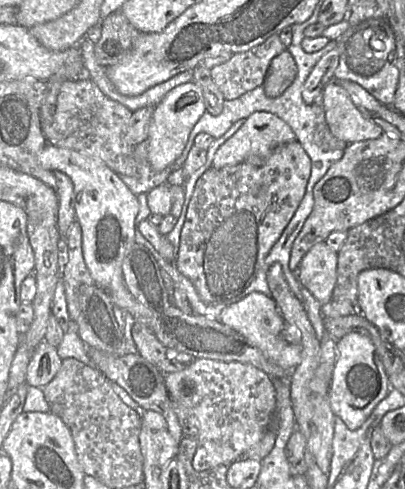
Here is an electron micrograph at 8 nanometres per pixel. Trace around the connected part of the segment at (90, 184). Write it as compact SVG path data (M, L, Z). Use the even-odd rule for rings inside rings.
M46 144L38 155L38 162L44 169L63 172L73 183L75 220L81 226L83 256L95 283L109 293L114 305L129 311L136 321L151 328L152 312L131 294L122 270L125 253L136 242L137 195L105 164L74 150Z

